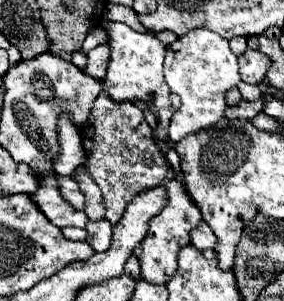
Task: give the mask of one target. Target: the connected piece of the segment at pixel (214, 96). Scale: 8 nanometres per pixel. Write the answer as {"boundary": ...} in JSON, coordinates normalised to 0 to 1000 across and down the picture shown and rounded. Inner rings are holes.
{"boundary":[[[687,96],[588,156],[581,269],[637,329],[637,355],[616,369],[595,409],[595,462],[623,475],[665,442],[750,422],[792,382],[792,309],[849,276],[849,249],[835,189],[806,163],[806,136],[750,103]]]}

